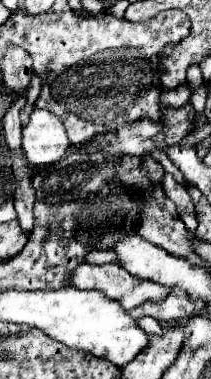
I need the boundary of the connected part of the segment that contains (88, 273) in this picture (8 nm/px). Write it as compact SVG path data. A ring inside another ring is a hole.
M78 264L78 268L70 274L70 284L76 288L100 290L110 300L118 300L126 310L136 308L146 300L162 300L170 292L170 288L166 286L130 276L118 264Z

